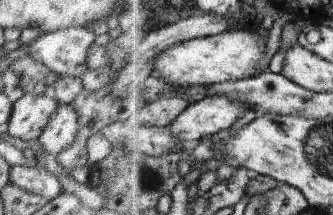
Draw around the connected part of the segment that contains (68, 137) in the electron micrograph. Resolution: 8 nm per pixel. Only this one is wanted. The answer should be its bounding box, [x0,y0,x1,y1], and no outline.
[36,103,77,156]

